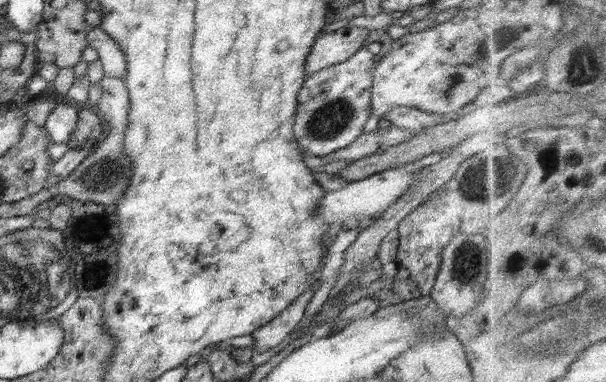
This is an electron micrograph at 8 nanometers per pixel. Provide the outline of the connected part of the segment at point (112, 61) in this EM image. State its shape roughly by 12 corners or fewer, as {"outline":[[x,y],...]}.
{"outline":[[99,26],[87,33],[106,78],[126,78],[126,55]]}

